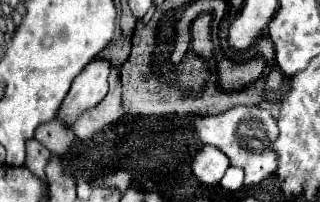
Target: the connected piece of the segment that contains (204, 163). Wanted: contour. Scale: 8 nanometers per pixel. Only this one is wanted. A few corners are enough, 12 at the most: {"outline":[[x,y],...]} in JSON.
{"outline":[[200,147],[192,171],[204,185],[218,185],[228,157],[216,147]]}

